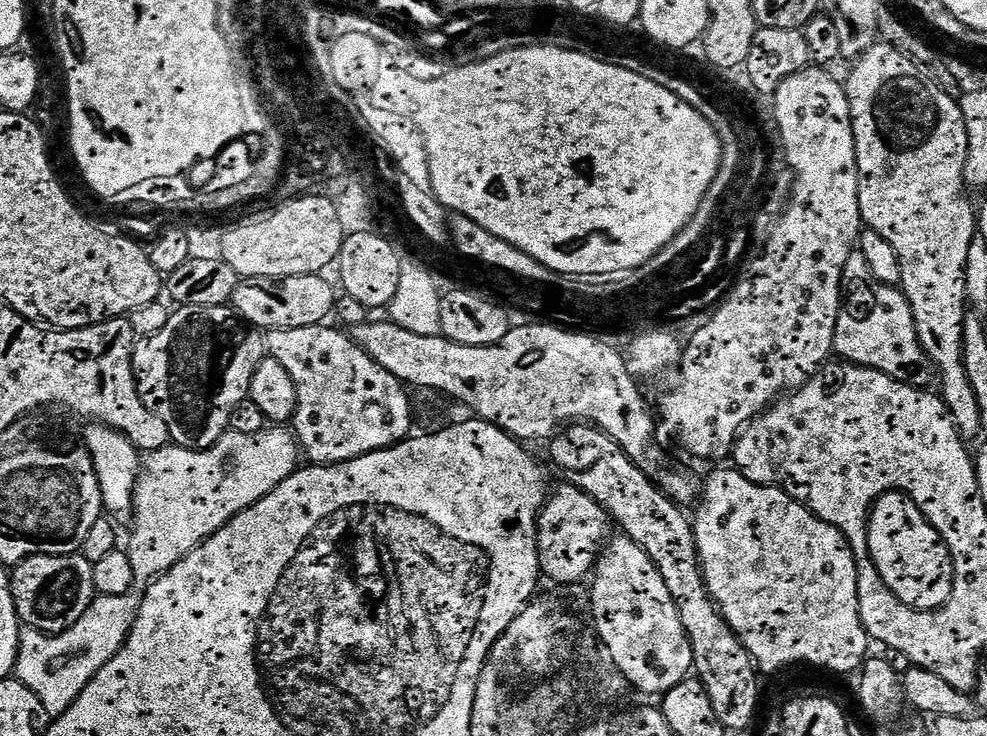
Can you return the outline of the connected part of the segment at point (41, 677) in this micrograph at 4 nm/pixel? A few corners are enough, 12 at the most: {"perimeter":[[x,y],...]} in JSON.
{"perimeter":[[136,594],[65,632],[25,627],[15,679],[60,716],[127,642]]}

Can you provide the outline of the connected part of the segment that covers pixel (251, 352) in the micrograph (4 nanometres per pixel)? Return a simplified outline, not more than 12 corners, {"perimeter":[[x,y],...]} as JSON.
{"perimeter":[[235,308],[173,311],[132,352],[178,448],[202,450],[249,399],[266,336]]}

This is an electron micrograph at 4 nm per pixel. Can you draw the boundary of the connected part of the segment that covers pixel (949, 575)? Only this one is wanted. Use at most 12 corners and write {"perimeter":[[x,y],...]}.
{"perimeter":[[902,491],[873,503],[868,552],[920,611],[953,592],[943,538]]}

